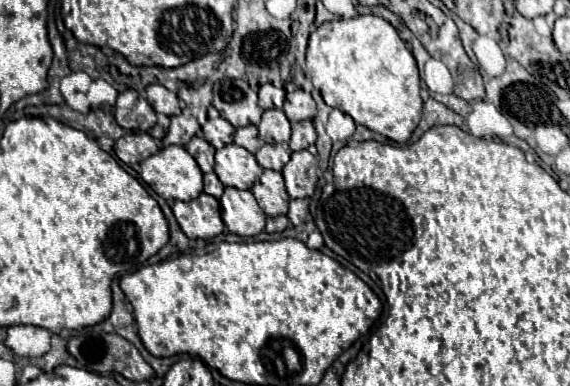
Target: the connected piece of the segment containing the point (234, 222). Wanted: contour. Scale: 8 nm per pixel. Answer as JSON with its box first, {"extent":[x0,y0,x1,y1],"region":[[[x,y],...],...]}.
{"extent":[221,187,265,238],"region":[[[225,187],[225,195],[221,197],[221,217],[228,231],[242,238],[253,237],[265,229],[265,211],[259,207],[257,199],[251,191],[241,191],[235,187]]]}

